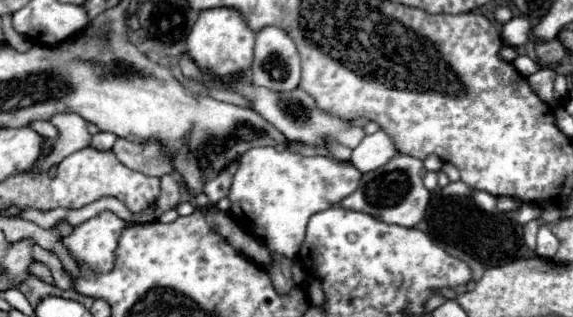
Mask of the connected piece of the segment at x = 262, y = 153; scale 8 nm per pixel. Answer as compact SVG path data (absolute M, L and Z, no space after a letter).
M251 148L239 158L229 200L231 216L253 236L263 240L273 254L293 260L305 236L311 214L337 206L359 186L361 172L351 162L339 162L325 156L301 156L291 150Z

